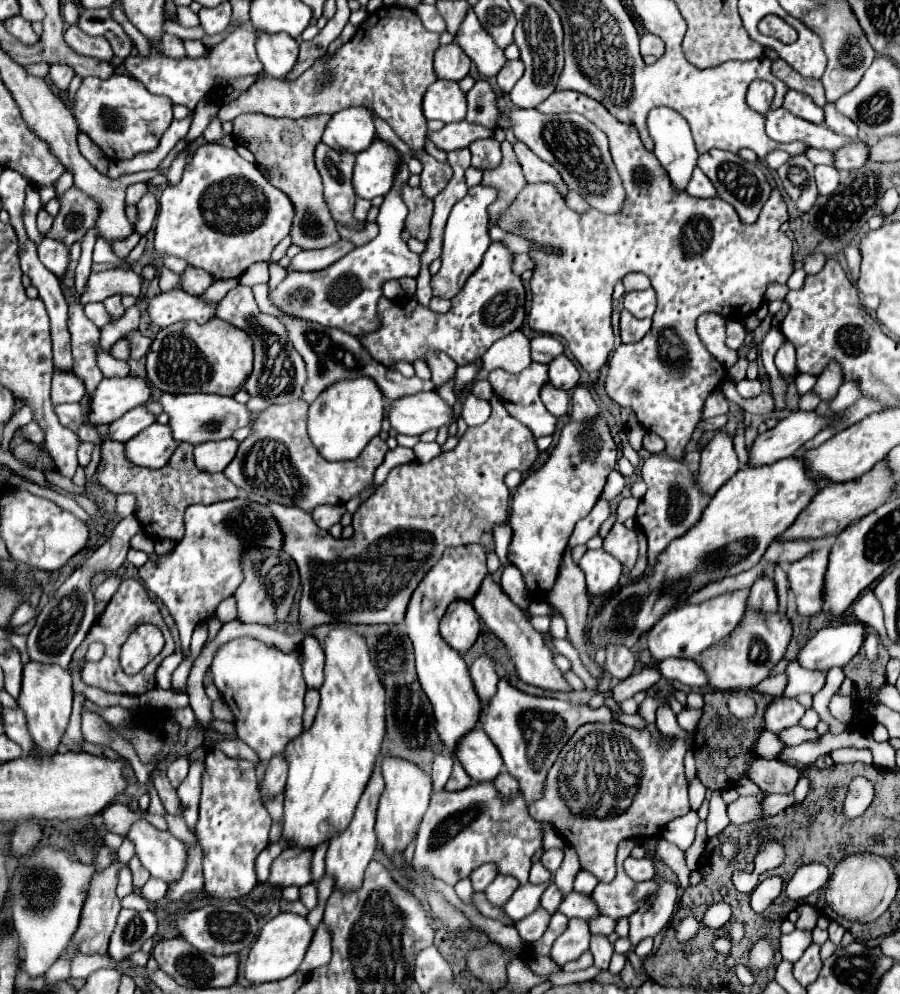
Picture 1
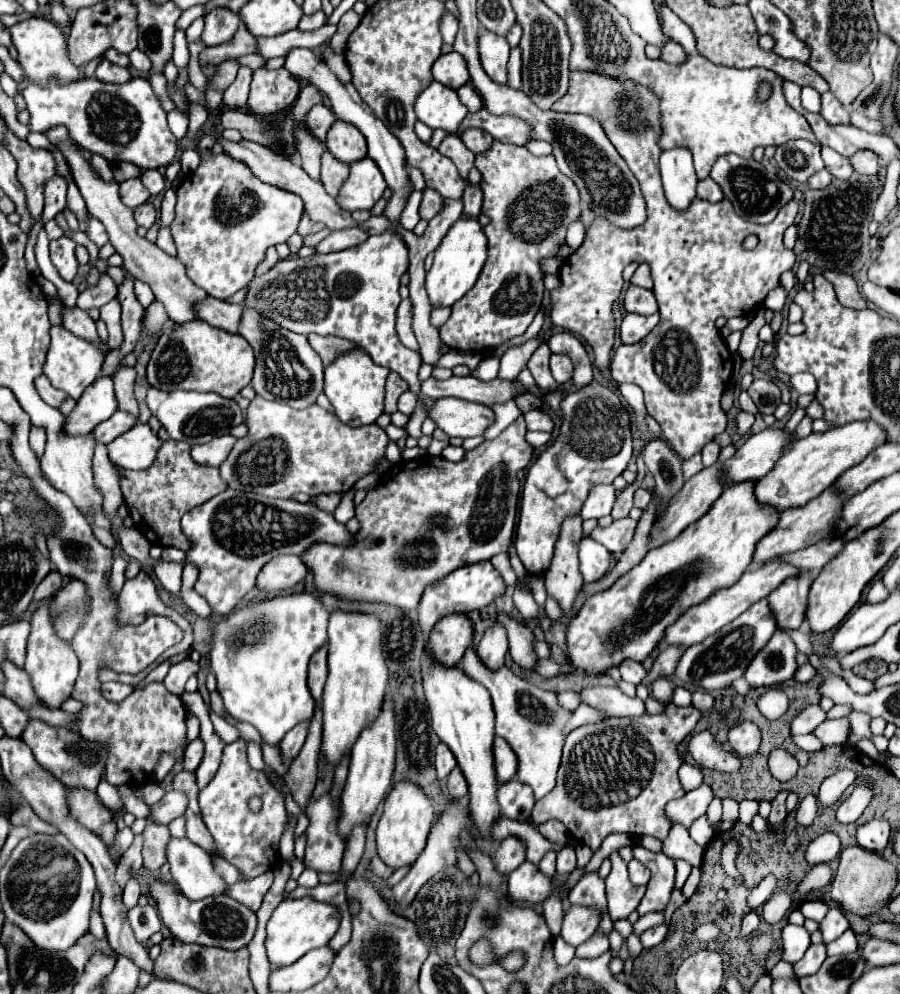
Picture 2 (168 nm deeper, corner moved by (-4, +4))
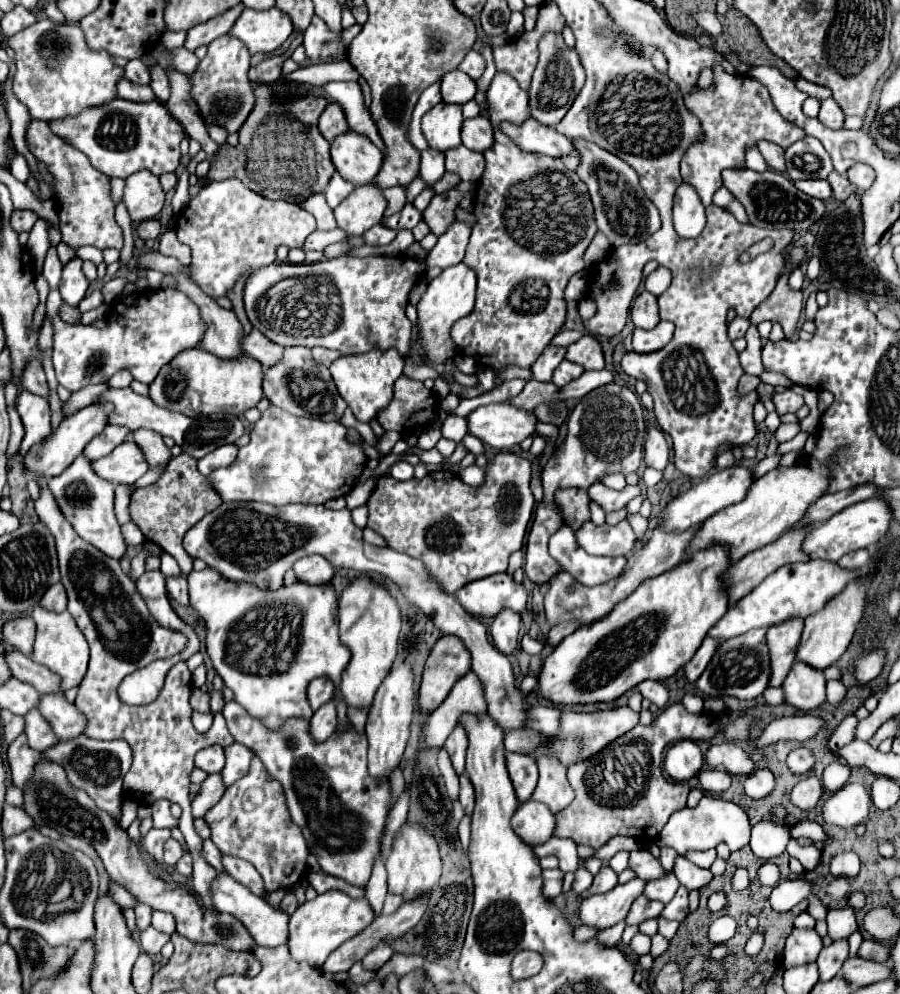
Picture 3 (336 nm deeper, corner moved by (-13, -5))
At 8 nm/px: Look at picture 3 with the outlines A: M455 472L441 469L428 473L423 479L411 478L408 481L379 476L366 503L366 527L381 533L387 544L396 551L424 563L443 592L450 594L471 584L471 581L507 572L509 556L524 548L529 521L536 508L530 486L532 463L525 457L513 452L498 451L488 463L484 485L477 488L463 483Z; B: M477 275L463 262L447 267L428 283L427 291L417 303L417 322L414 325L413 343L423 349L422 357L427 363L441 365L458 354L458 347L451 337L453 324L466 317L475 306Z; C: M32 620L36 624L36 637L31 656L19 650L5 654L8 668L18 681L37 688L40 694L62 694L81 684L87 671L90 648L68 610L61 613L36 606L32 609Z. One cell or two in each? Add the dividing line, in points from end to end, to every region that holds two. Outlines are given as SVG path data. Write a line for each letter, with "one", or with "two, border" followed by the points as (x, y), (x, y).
A: one
B: one
C: two, border (29, 656), (58, 676), (59, 687), (62, 692)

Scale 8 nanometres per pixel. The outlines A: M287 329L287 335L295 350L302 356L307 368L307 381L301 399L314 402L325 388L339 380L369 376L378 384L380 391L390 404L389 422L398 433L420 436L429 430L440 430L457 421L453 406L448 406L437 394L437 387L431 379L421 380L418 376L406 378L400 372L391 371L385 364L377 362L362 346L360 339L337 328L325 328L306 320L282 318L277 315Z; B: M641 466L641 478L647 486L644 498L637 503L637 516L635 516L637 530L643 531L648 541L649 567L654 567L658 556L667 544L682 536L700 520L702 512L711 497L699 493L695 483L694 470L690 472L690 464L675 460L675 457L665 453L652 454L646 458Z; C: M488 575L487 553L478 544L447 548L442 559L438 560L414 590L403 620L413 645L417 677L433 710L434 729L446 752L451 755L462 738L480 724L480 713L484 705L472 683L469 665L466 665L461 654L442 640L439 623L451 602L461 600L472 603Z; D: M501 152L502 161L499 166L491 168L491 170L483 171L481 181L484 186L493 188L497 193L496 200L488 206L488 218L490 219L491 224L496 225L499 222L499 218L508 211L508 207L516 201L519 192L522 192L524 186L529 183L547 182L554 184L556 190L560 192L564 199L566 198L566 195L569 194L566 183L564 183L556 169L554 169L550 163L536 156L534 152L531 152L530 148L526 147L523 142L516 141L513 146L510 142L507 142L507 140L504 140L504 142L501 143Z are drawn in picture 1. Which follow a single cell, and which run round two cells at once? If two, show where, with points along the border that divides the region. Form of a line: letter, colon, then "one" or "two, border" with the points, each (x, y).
A: two, border (435, 391), (430, 390), (404, 395), (389, 403)
B: one
C: one
D: two, border (513, 146), (513, 152), (528, 183)

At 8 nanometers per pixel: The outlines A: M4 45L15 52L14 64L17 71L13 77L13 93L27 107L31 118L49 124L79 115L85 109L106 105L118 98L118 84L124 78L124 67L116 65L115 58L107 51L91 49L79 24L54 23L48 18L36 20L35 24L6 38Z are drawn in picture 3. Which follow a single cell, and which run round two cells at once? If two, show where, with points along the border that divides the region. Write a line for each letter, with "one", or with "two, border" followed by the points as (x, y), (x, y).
A: one

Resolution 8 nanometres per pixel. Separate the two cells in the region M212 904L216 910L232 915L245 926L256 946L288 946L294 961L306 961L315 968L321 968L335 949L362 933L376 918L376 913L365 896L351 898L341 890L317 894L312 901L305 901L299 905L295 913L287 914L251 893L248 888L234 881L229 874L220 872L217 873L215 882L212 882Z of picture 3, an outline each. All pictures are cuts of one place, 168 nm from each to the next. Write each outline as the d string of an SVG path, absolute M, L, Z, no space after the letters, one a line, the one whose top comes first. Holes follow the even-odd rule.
M217 873L215 882L212 882L212 904L216 910L232 915L245 926L245 929L255 940L256 946L270 948L287 946L290 914L269 905L267 900L251 893L248 888L244 888L243 885L234 881L229 874Z
M341 890L317 894L312 901L305 901L288 921L287 946L294 961L306 961L308 965L321 968L330 954L355 935L362 933L376 918L376 913L365 896L351 898Z

